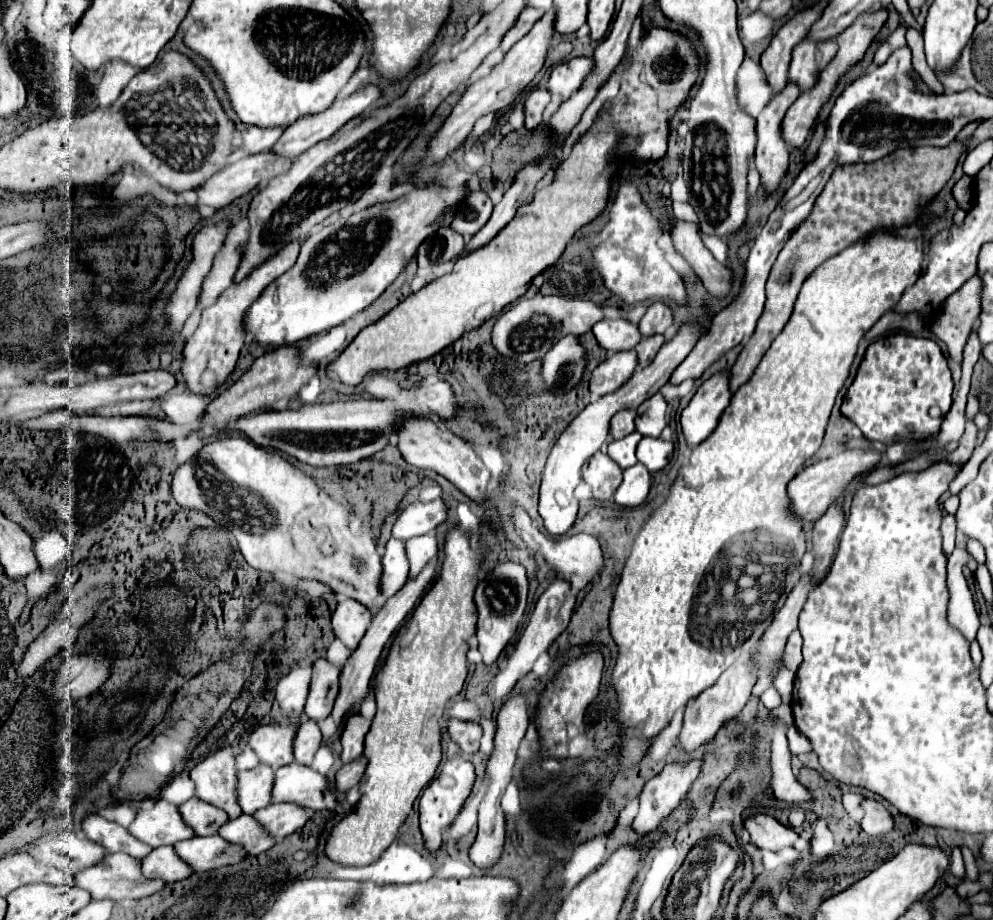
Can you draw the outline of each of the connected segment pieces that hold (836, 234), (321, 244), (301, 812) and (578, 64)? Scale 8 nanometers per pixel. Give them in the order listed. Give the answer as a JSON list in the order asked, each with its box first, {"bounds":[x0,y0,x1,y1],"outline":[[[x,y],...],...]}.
[{"bounds":[730,136,972,392],"outline":[[[972,136],[964,142],[952,140],[952,144],[940,146],[920,146],[920,148],[900,148],[876,162],[860,162],[850,166],[840,166],[832,172],[824,192],[816,198],[812,216],[792,232],[784,248],[780,250],[770,278],[766,282],[766,306],[758,320],[756,332],[746,342],[736,364],[732,366],[730,390],[736,392],[744,382],[750,380],[756,364],[764,356],[766,348],[780,334],[780,330],[790,320],[794,302],[804,280],[828,258],[836,256],[856,240],[876,230],[890,230],[904,224],[910,224],[918,218],[920,208],[934,198],[944,184],[950,180],[958,158],[972,144]]]},{"bounds":[246,188,466,346],"outline":[[[416,188],[398,200],[374,204],[348,218],[330,218],[330,224],[306,238],[296,264],[252,304],[246,330],[258,344],[290,346],[350,320],[396,280],[404,258],[412,258],[424,238],[444,224],[450,226],[456,204],[466,192],[466,188]]]},{"bounds":[254,804,308,838],"outline":[[[270,804],[266,808],[256,810],[254,818],[262,822],[262,826],[276,838],[284,838],[296,830],[300,830],[308,822],[308,810],[298,804]]]},{"bounds":[546,58,594,100],"outline":[[[574,58],[566,64],[554,66],[554,70],[546,82],[548,92],[558,94],[562,100],[570,98],[580,88],[582,80],[588,76],[592,66],[594,66],[592,58]]]}]

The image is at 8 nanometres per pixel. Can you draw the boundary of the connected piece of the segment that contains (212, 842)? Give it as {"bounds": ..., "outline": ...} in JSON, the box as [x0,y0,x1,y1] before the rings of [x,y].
{"bounds":[176,836,248,870],"outline":[[[196,836],[190,840],[182,840],[176,844],[176,852],[196,870],[214,870],[228,864],[238,864],[248,856],[244,848],[236,844],[228,844],[222,836]]]}

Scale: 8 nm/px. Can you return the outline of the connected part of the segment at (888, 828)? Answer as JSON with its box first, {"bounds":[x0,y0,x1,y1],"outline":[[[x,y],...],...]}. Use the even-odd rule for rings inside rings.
{"bounds":[860,798,894,836],"outline":[[[866,798],[862,802],[862,808],[866,810],[866,816],[862,818],[860,826],[862,830],[866,830],[866,834],[878,836],[878,834],[888,834],[894,830],[894,816],[880,802]]]}

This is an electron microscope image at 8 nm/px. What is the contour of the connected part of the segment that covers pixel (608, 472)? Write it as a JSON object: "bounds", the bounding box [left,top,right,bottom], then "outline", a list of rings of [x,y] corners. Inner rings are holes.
{"bounds":[582,452,622,502],"outline":[[[596,452],[582,468],[584,482],[592,488],[592,496],[600,502],[606,502],[614,496],[618,490],[618,484],[622,482],[622,470],[608,454]]]}

